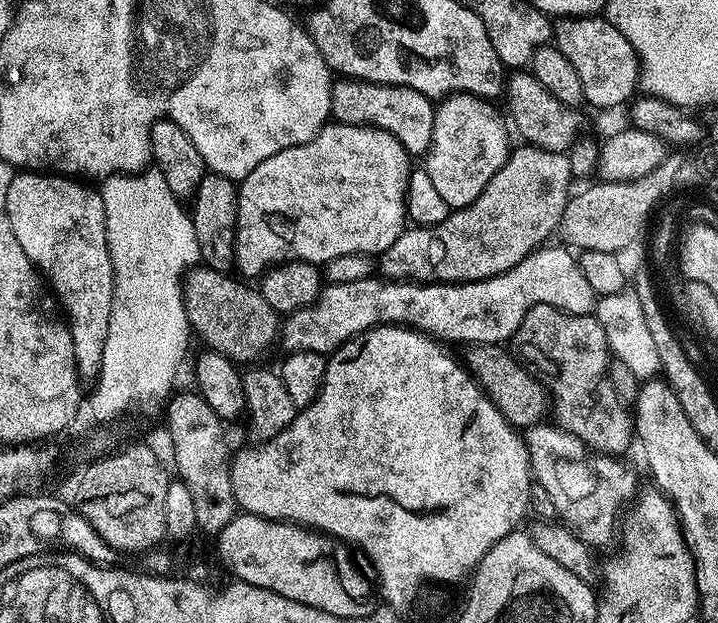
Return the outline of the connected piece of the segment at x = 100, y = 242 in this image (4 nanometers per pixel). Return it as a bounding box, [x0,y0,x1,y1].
[2,170,114,382]

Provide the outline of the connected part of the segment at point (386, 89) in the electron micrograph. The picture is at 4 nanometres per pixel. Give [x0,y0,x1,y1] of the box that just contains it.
[331,78,436,158]

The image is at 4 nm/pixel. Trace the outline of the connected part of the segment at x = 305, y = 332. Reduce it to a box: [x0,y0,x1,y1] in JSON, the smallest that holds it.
[278,247,598,354]

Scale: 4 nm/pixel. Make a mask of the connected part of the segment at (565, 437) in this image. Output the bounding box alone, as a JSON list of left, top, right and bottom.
[522,424,637,544]

